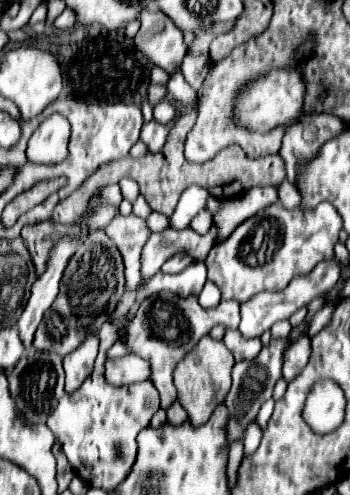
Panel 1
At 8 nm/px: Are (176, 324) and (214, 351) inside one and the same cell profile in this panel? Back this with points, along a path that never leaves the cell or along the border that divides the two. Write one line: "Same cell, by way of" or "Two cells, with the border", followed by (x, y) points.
Two cells, with the border (177, 399), (178, 392), (174, 384), (174, 371), (176, 365), (199, 343), (199, 340), (202, 340), (206, 335), (209, 335)

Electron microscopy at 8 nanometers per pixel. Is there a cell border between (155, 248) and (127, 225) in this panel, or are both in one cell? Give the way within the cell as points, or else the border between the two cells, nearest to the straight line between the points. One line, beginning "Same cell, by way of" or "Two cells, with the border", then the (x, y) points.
Two cells, with the border (143, 283), (140, 271), (140, 259), (144, 245), (147, 243), (147, 240), (152, 236), (152, 233)

